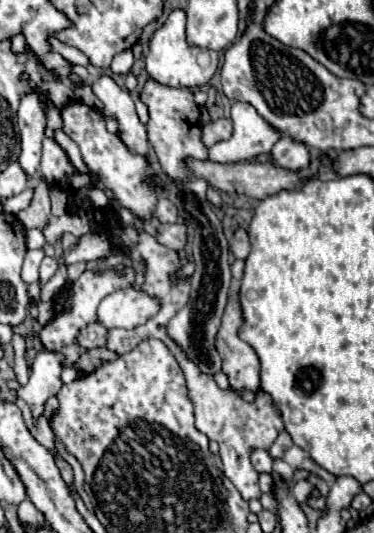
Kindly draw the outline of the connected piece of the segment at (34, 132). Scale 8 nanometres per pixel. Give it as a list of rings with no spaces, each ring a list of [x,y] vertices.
[[[39,93],[25,95],[17,113],[21,129],[21,155],[17,161],[29,179],[37,175],[41,163],[41,141],[45,137],[45,111],[39,107],[39,97]]]

